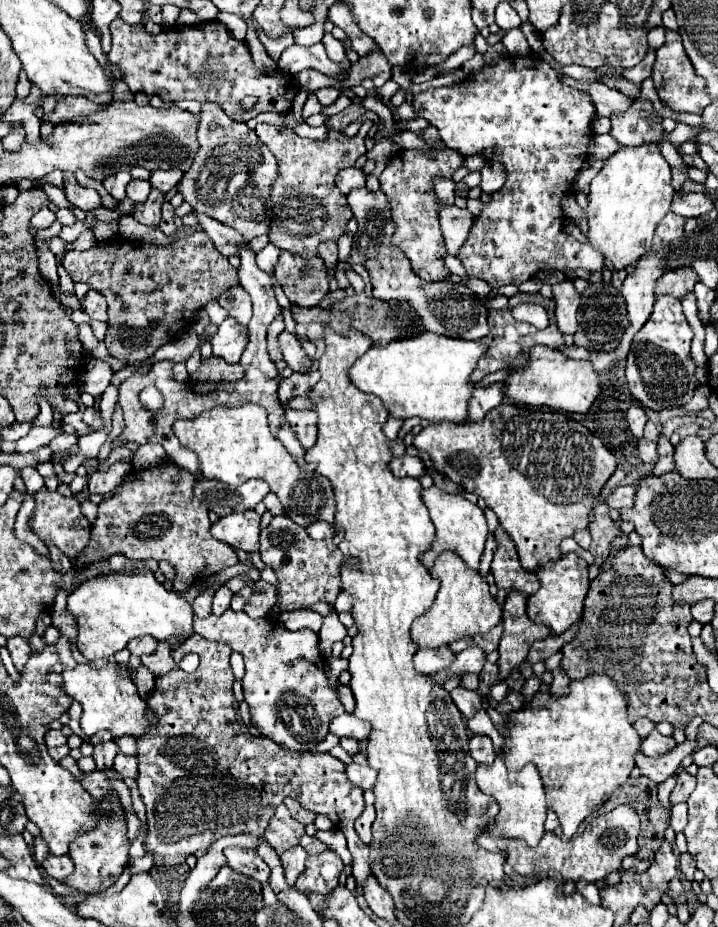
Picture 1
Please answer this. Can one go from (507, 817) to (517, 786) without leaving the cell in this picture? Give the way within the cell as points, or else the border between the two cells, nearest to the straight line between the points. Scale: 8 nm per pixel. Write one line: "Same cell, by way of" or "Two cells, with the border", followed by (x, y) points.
Same cell, by way of (512, 802)

